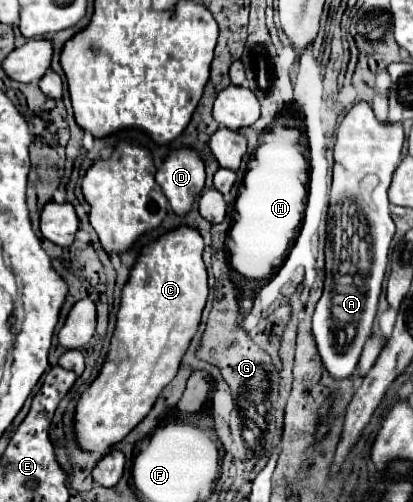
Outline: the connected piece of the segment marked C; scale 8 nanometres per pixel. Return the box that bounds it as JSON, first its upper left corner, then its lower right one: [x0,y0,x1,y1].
[74,226,208,452]

